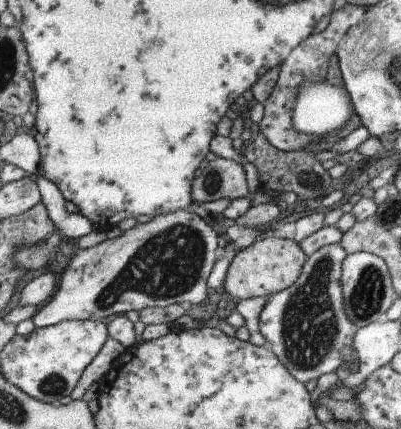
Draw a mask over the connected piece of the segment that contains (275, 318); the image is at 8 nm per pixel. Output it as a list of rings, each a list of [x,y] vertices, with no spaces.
[[[339,242],[313,251],[305,260],[301,275],[297,277],[297,280],[289,288],[271,296],[271,300],[260,314],[259,331],[293,377],[302,383],[306,383],[310,379],[317,379],[324,373],[332,373],[336,369],[345,369],[344,358],[348,354],[353,355],[352,338],[357,327],[344,313],[339,282],[341,263],[346,256],[347,253]]]

